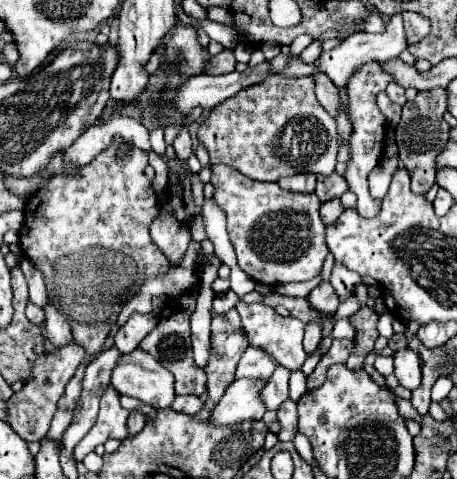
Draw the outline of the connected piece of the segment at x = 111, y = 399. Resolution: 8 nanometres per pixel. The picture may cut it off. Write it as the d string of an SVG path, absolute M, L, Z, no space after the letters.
M108 385L108 389L102 395L100 401L100 413L96 425L88 431L88 435L76 445L76 459L82 461L90 451L96 449L96 445L106 443L108 439L124 439L128 437L128 411L120 405L116 389Z

